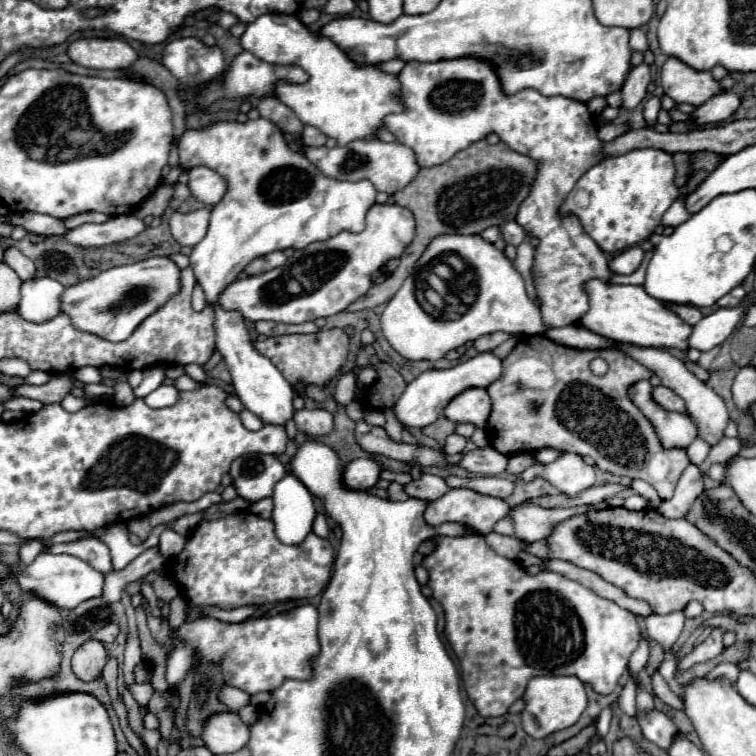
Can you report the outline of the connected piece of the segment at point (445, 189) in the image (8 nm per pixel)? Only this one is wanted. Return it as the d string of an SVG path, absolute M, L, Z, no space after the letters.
M479 140L469 148L457 152L445 164L423 168L405 190L395 192L395 202L409 208L417 220L417 234L399 258L399 268L385 282L371 286L369 292L357 302L349 304L345 312L367 310L389 302L389 298L393 298L393 294L399 290L401 282L413 272L415 262L421 258L425 246L429 246L433 238L441 234L481 234L489 226L501 226L503 222L513 220L521 202L533 188L537 168L539 164L533 158L509 150L503 142L489 146L485 140Z

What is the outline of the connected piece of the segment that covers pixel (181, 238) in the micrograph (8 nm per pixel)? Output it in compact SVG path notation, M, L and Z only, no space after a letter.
M201 208L195 212L175 212L169 220L169 228L171 228L173 238L181 246L199 244L207 234L209 214L211 214L211 210L207 210L207 208Z

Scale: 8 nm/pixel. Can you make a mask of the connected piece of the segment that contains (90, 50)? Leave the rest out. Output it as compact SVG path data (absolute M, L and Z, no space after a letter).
M81 38L67 50L75 64L85 68L127 70L137 60L137 52L117 38Z

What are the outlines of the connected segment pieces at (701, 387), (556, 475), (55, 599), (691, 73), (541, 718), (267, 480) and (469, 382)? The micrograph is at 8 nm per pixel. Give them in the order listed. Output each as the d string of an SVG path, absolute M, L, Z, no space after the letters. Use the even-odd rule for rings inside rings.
M623 344L621 346L621 352L625 352L627 356L635 358L637 362L641 362L643 366L647 366L649 370L653 370L663 386L671 388L675 394L679 394L683 400L685 400L685 410L687 410L687 416L691 418L691 422L697 426L697 434L701 440L705 440L709 446L717 446L723 436L725 436L725 426L729 422L729 414L727 414L727 408L725 408L725 402L721 396L717 396L705 382L701 382L693 372L689 372L685 368L685 364L671 356L669 352L663 352L663 350L657 350L657 348L639 348L639 346L631 346L631 344Z
M565 452L555 462L551 464L535 462L521 474L521 480L525 482L531 482L535 478L543 478L549 484L553 484L559 492L575 496L595 484L595 468L585 464L579 454Z
M39 554L33 564L23 566L21 562L15 566L17 574L17 584L23 592L33 592L49 602L53 602L59 608L75 608L77 604L85 602L87 598L93 596L103 596L103 586L105 586L105 576L91 568L87 562L69 556L69 554Z
M677 58L665 60L661 68L661 86L669 98L677 100L677 104L687 102L695 106L721 92L721 86L717 80L713 80L711 72L693 70Z
M535 676L527 684L523 698L527 704L525 710L521 712L521 724L531 738L545 738L557 730L573 726L585 712L589 702L585 684L577 676Z
M253 454L237 458L229 474L237 494L249 502L257 502L273 494L273 486L287 476L287 470L273 454Z
M483 352L483 354L479 354L475 358L469 358L469 360L457 364L453 368L423 372L411 384L407 384L405 392L397 398L397 402L391 406L391 410L393 410L395 418L401 422L401 426L405 426L405 428L425 428L439 418L439 414L451 402L453 396L457 396L459 392L463 392L467 388L473 388L473 386L487 388L499 376L501 376L501 360L495 358L491 352Z

